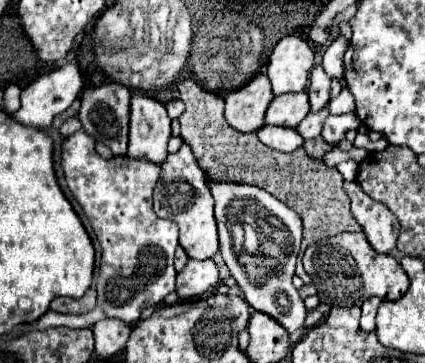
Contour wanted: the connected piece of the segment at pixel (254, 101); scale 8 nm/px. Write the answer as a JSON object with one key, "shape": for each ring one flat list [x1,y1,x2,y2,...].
{"shape":[[256,74,248,84,226,96,226,120,238,132,256,132,264,126,264,114,274,94,266,74]]}

